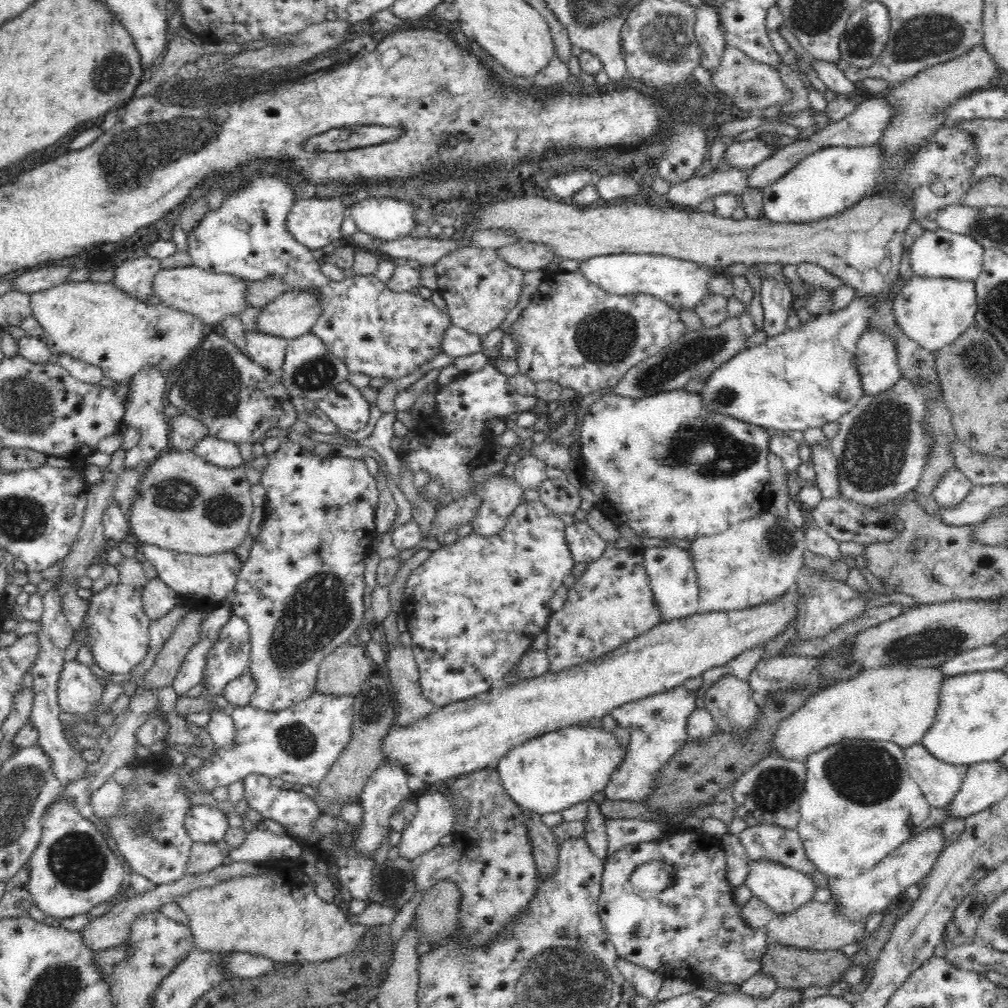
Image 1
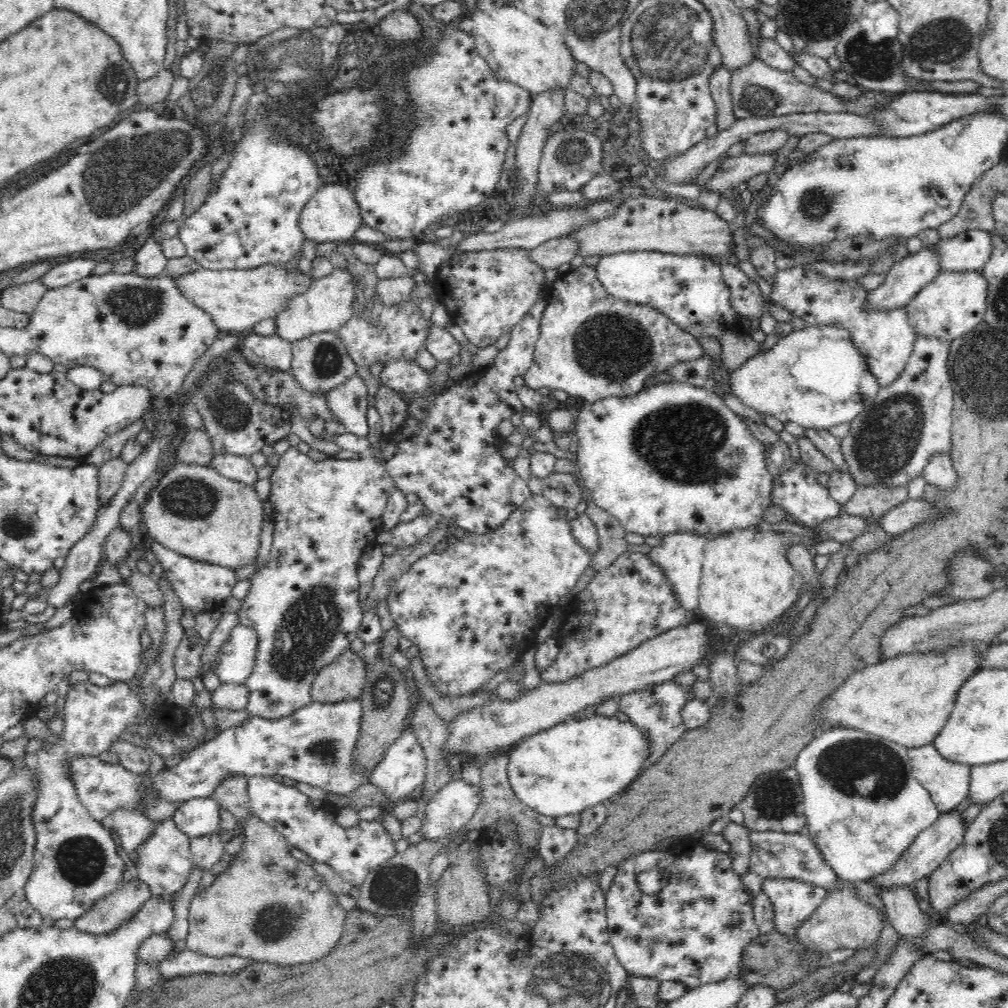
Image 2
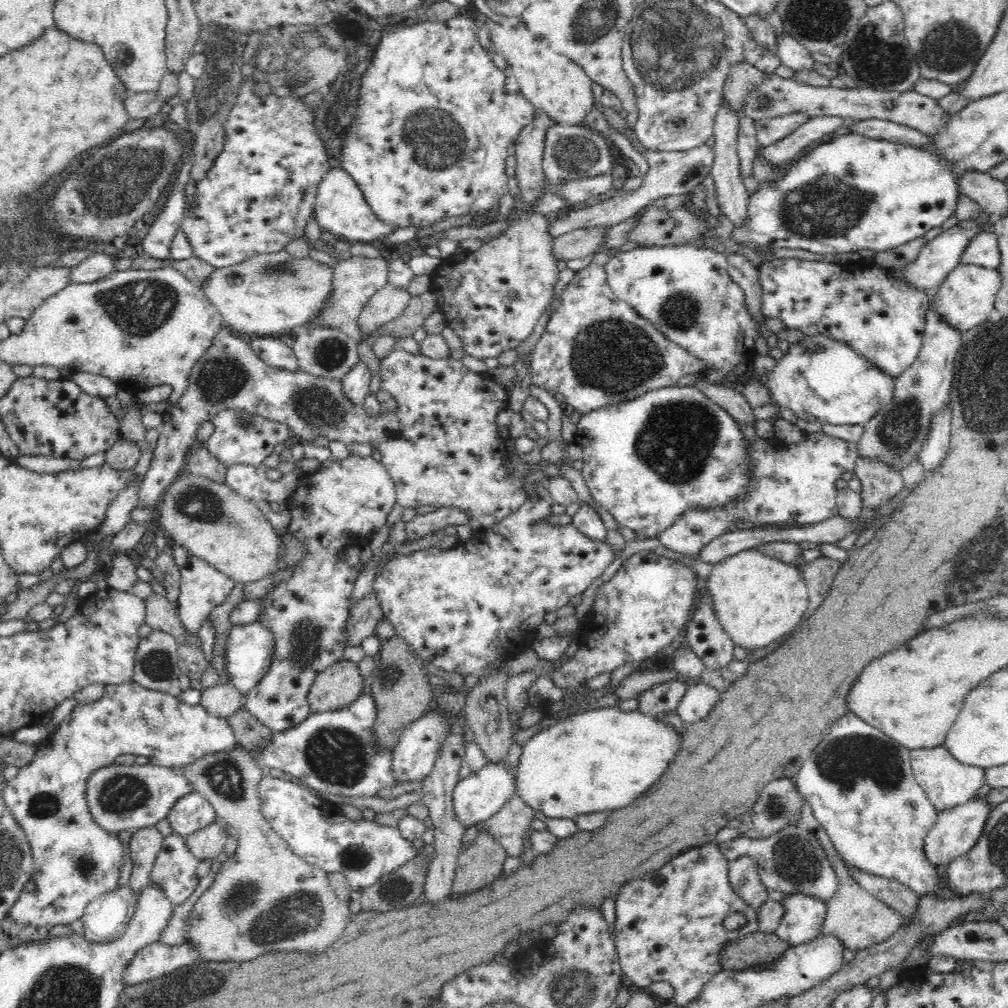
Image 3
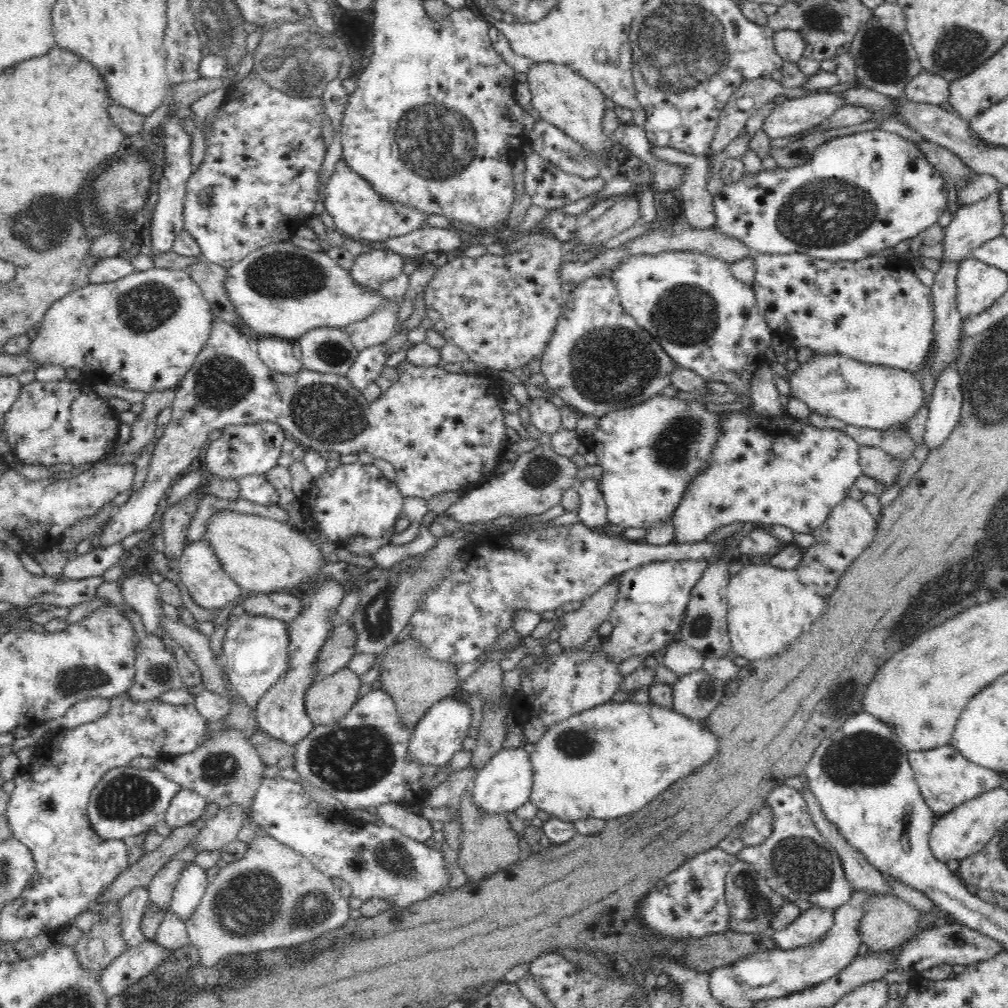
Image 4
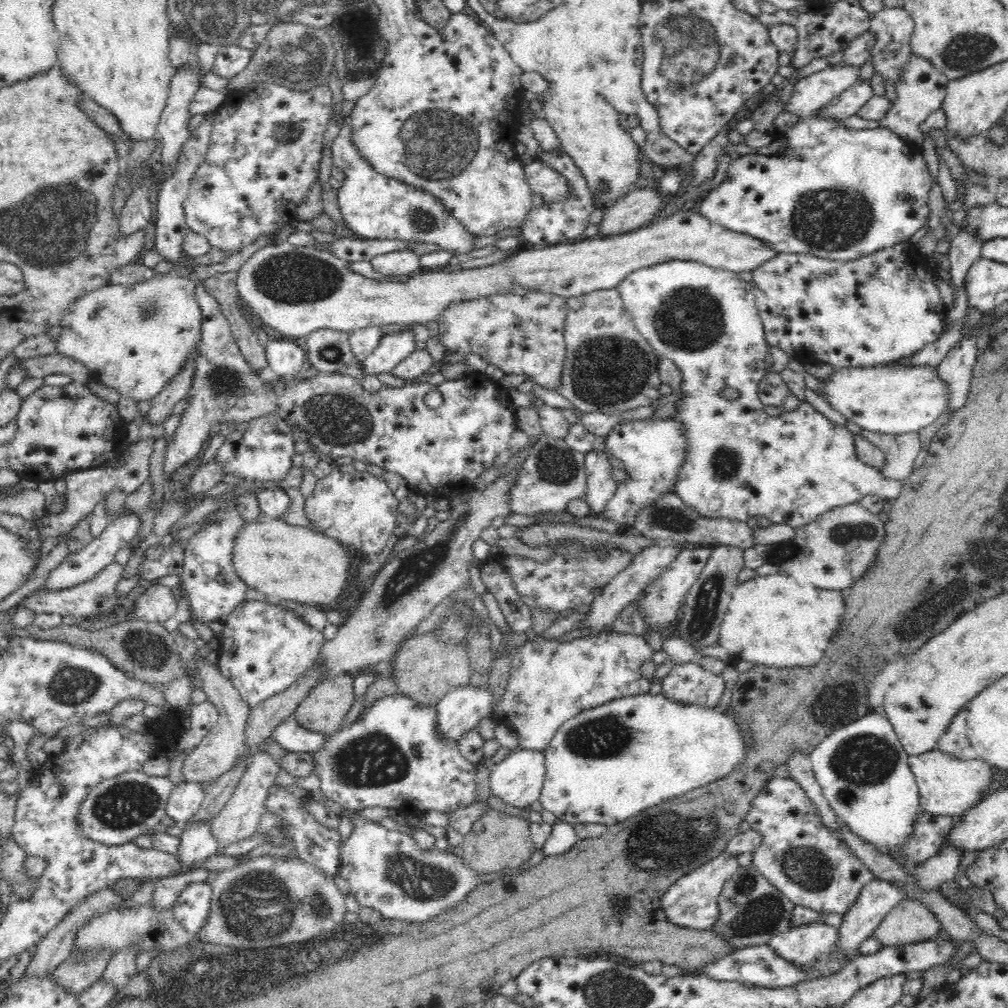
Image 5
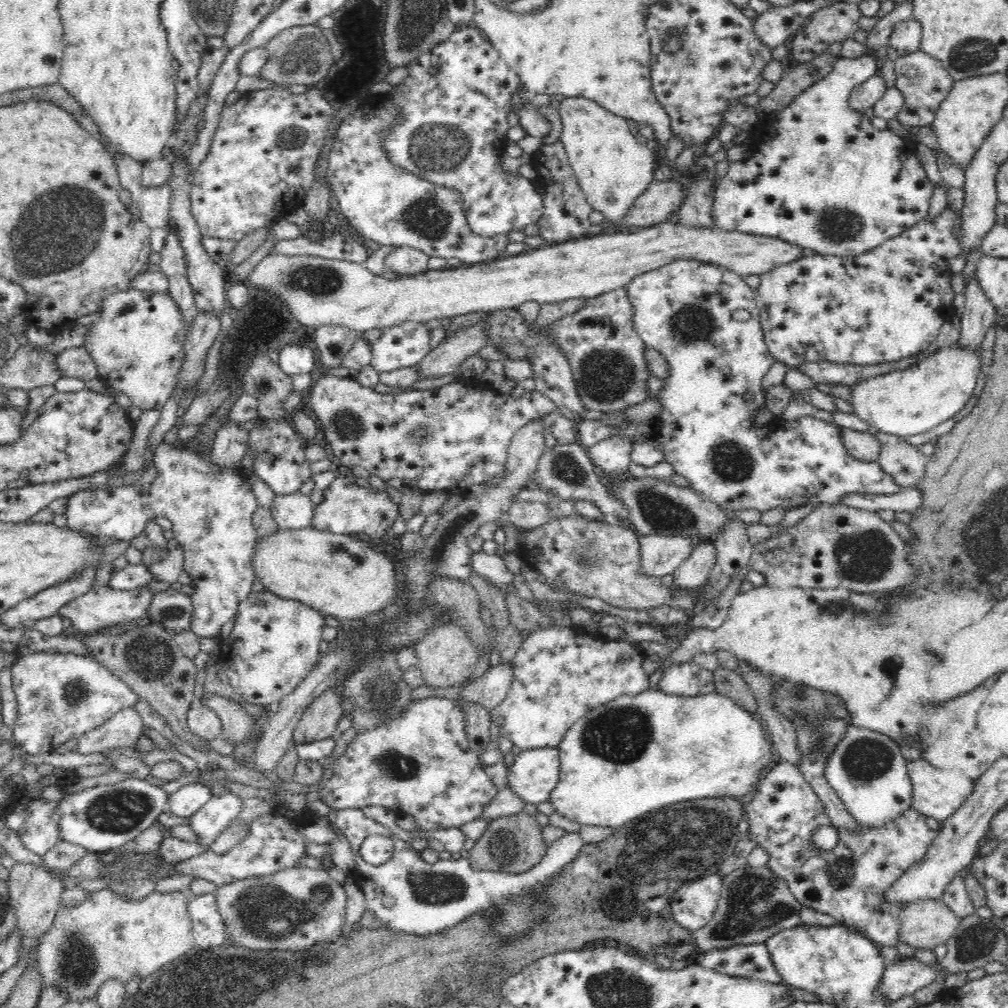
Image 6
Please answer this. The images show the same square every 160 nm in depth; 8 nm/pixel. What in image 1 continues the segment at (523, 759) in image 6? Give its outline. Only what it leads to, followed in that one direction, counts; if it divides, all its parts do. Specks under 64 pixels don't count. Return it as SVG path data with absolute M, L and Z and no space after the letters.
M437 791L424 793L416 802L416 817L402 832L398 856L412 860L440 845L440 839L453 832L457 809L450 795Z

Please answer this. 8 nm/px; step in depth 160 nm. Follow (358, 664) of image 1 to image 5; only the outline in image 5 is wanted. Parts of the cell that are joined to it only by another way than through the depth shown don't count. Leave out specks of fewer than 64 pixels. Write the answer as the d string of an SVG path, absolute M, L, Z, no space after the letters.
M340 674L319 682L295 710L300 726L325 736L336 733L356 699L353 675Z

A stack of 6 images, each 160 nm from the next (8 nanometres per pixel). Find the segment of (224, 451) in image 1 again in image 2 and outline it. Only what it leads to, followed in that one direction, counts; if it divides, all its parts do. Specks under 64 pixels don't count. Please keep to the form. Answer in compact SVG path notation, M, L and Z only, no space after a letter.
M214 452L211 468L218 474L234 481L243 482L254 488L258 482L258 470L253 466L250 457L236 456L236 454L224 454Z

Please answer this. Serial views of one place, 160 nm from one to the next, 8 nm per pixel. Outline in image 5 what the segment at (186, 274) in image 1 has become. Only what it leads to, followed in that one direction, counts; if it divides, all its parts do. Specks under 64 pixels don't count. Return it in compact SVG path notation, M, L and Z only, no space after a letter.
M680 210L662 220L654 220L646 227L619 235L595 236L573 242L538 247L524 246L506 259L484 266L463 270L454 267L452 271L432 271L423 269L410 276L407 282L387 281L367 278L355 272L347 260L342 260L328 251L320 251L311 246L296 247L287 240L271 243L258 249L238 270L236 287L241 302L250 313L258 316L268 330L274 328L284 336L292 338L308 337L310 333L324 329L352 333L369 326L384 325L426 325L436 321L438 316L454 302L478 300L484 296L510 294L512 284L519 284L528 290L551 292L566 299L582 296L594 290L616 288L628 274L638 268L670 262L670 260L692 260L706 264L710 268L721 268L732 272L753 272L764 262L772 260L778 251L764 241L746 233L728 230L718 223L708 220L694 210Z

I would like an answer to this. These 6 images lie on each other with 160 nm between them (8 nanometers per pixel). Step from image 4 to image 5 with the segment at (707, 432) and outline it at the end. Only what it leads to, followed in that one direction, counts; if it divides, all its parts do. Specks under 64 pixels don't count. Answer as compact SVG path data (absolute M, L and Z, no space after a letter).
M652 419L626 421L616 425L606 436L605 450L624 464L629 475L625 483L618 482L614 496L608 500L601 515L622 526L633 526L641 508L653 503L663 494L674 490L677 476L688 456L688 443L679 420Z

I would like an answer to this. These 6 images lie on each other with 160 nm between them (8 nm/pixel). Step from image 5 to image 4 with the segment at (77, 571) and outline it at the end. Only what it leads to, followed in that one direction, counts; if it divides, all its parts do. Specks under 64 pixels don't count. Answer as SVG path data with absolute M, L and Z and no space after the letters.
M214 317L214 324L212 324L212 332L208 342L206 342L204 349L199 353L196 362L190 372L184 376L180 382L179 389L175 395L175 400L172 405L172 418L170 422L164 426L163 435L157 440L154 450L152 452L152 458L150 461L150 466L148 470L148 476L144 486L133 492L127 502L124 505L121 505L118 510L112 513L110 518L107 520L103 529L101 530L101 539L97 548L108 548L113 544L118 544L122 542L124 538L128 538L130 534L138 532L138 530L145 530L154 520L154 514L158 510L158 502L162 498L167 497L167 493L170 491L170 488L173 486L172 482L176 481L176 478L184 472L187 468L192 466L194 458L198 457L201 453L200 450L205 448L205 446L210 442L208 436L213 430L221 430L228 424L233 424L238 426L238 424L256 424L262 421L270 421L278 424L284 429L284 432L289 435L294 441L298 442L303 447L319 451L325 455L329 452L336 451L341 453L341 455L355 454L360 455L361 453L370 454L374 459L382 459L388 461L392 464L396 470L396 480L395 484L398 485L398 490L402 493L402 496L406 500L430 500L436 494L441 492L458 492L462 496L468 494L472 488L480 486L480 484L486 483L492 476L497 468L496 462L498 462L498 456L500 456L500 451L504 451L505 445L510 439L511 432L504 425L504 411L498 404L502 400L502 394L499 387L495 388L492 384L492 380L488 377L484 377L482 374L469 375L466 372L462 373L450 373L444 369L444 367L439 368L438 366L432 367L414 367L414 365L408 363L406 358L400 359L402 364L397 367L396 372L399 373L399 378L396 383L392 383L392 386L387 387L386 391L382 391L382 395L378 400L374 402L369 402L363 396L363 392L359 392L354 386L350 379L347 376L340 376L331 373L322 373L322 372L313 372L307 369L303 369L301 372L295 374L284 374L280 372L272 372L270 368L267 368L266 365L262 363L262 360L259 358L259 354L250 348L250 342L248 338L242 334L238 329L234 328L232 325L224 323L220 317Z

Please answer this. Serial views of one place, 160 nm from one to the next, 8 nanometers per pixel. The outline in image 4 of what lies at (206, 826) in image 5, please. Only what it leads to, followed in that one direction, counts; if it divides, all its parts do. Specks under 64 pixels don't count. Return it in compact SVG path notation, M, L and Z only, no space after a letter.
M191 845L185 847L172 858L154 876L148 886L150 893L148 907L157 911L158 909L168 910L173 895L173 890L180 879L181 873L195 862L199 856L199 851Z

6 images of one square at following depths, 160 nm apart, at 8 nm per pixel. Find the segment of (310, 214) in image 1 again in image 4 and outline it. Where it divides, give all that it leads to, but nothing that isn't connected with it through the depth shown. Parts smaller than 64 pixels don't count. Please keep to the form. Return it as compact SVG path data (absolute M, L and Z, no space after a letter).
M342 158L337 162L334 174L323 189L323 203L337 226L336 230L345 237L365 243L385 241L420 230L427 226L426 220L429 215L408 205L384 200L384 197L372 187L372 183L352 171Z

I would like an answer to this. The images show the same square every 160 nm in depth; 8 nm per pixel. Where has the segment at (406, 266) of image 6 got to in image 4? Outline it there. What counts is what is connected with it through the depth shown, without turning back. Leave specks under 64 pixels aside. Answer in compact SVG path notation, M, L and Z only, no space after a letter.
M383 249L369 250L359 255L350 275L360 285L372 290L379 290L379 286L402 274L405 258L402 255Z

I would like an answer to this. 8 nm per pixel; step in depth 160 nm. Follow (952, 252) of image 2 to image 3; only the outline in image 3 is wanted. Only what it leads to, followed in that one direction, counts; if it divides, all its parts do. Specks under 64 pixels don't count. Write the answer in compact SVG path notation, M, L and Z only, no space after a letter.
M990 230L980 232L966 246L960 263L975 264L984 268L998 269L1000 266L1000 249L998 237Z

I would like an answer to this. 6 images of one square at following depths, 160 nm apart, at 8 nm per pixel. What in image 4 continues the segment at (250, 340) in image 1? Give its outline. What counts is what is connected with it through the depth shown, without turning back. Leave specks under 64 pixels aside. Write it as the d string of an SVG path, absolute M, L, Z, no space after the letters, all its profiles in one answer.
M260 338L256 352L262 363L272 372L295 374L303 370L303 364L294 341Z

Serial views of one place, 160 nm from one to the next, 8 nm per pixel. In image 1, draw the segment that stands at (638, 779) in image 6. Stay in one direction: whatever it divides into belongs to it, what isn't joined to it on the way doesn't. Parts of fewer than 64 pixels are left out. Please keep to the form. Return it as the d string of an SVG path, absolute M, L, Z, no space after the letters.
M599 723L576 724L547 732L511 748L494 766L499 772L498 778L512 800L523 809L541 816L562 813L574 805L592 801L598 792L605 790L612 774L620 768L626 752L627 747L622 747L618 738Z

